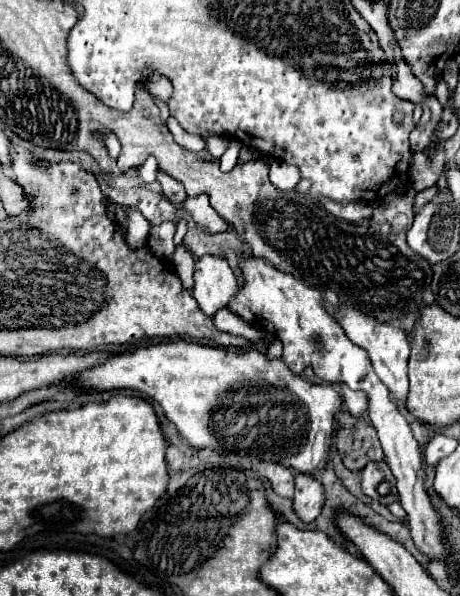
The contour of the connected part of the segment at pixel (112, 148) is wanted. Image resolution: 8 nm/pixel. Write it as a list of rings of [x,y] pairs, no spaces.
[[[105,133],[105,135],[101,135],[101,139],[103,139],[105,147],[107,147],[107,153],[109,153],[113,159],[117,159],[119,153],[121,153],[121,143],[119,143],[119,139],[115,137],[115,133]]]

